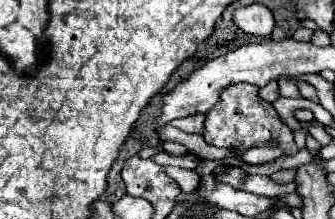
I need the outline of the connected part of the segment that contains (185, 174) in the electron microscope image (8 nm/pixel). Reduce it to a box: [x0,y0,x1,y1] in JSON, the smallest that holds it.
[165,167,201,193]

